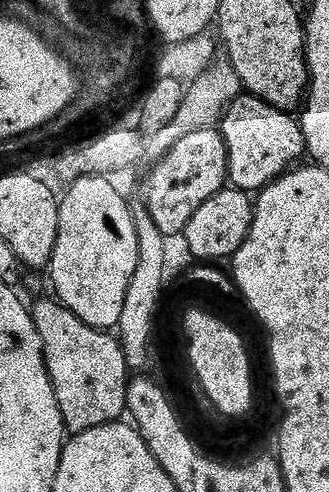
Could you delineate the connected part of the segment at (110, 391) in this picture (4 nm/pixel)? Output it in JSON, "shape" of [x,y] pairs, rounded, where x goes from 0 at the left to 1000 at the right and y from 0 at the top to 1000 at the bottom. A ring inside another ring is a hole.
{"shape":[[[149,608],[97,618],[97,640],[204,880],[234,882],[292,866],[368,856],[383,837],[389,778],[371,701],[331,673],[243,654],[219,630],[176,616],[173,608]]]}

